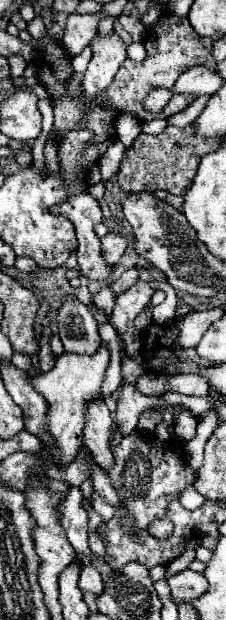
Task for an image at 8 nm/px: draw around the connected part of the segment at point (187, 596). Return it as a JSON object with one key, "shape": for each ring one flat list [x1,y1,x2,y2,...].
{"shape":[[188,568,176,576,170,576,168,586,170,586,170,598,174,604,180,604,180,602,192,604,196,598,200,598,208,590,206,578]]}

